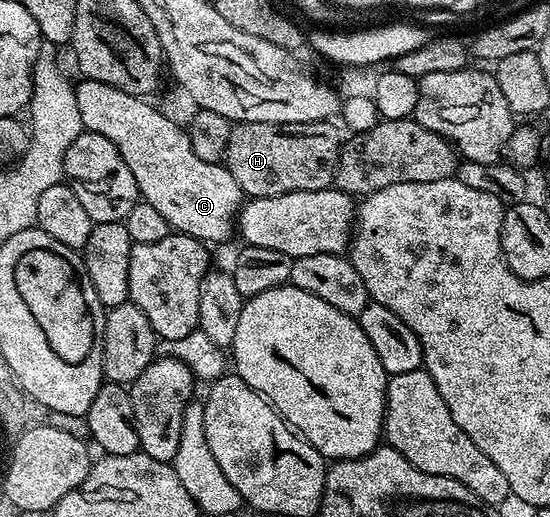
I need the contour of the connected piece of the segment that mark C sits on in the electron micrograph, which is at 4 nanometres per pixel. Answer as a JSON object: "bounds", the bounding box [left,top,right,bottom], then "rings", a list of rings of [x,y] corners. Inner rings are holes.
{"bounds":[75,78,242,244],"rings":[[[84,78],[75,83],[78,112],[82,116],[82,124],[89,134],[106,136],[114,148],[126,160],[126,168],[134,172],[136,186],[140,190],[143,201],[148,202],[161,216],[166,216],[169,227],[175,233],[188,234],[191,238],[205,244],[224,242],[234,234],[234,223],[237,221],[242,195],[240,185],[234,180],[227,165],[219,162],[207,162],[194,156],[194,148],[190,148],[190,136],[183,125],[171,122],[160,110],[151,106],[139,94],[122,92],[122,88],[114,88],[110,84],[102,84],[93,78]]]}

